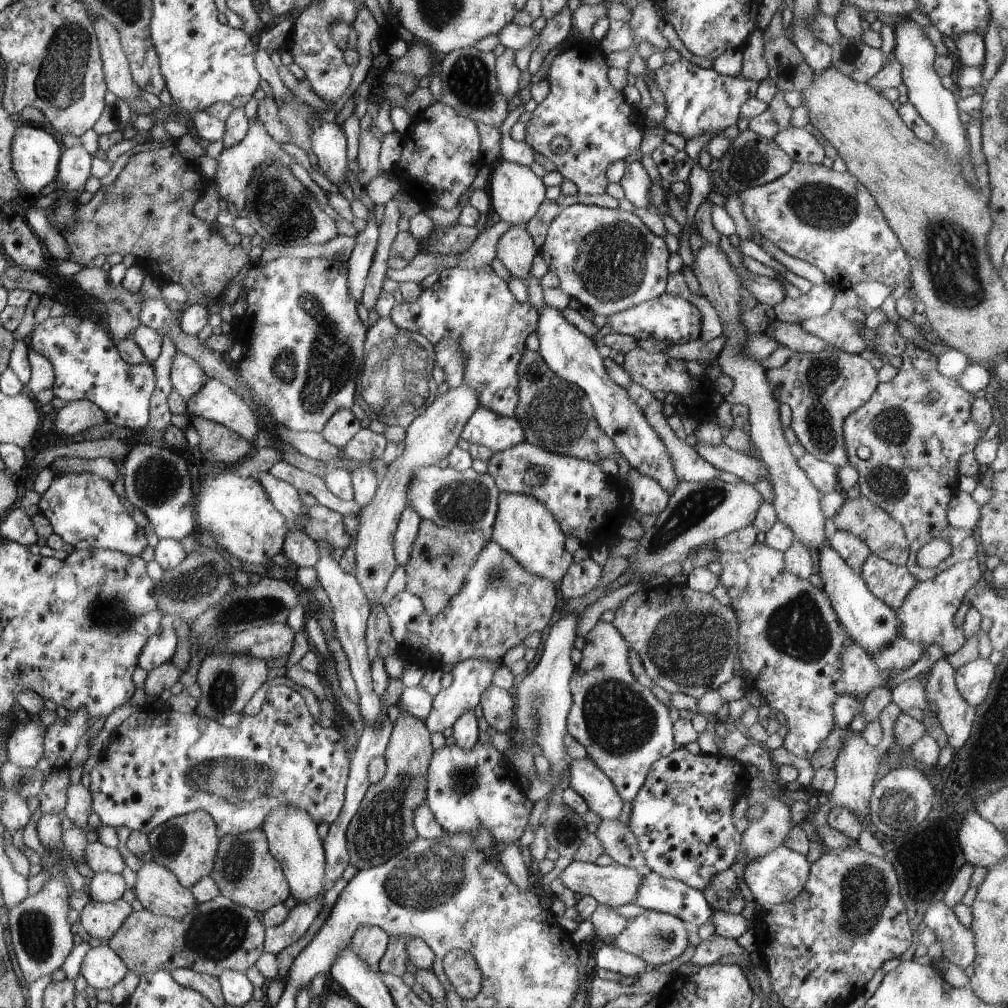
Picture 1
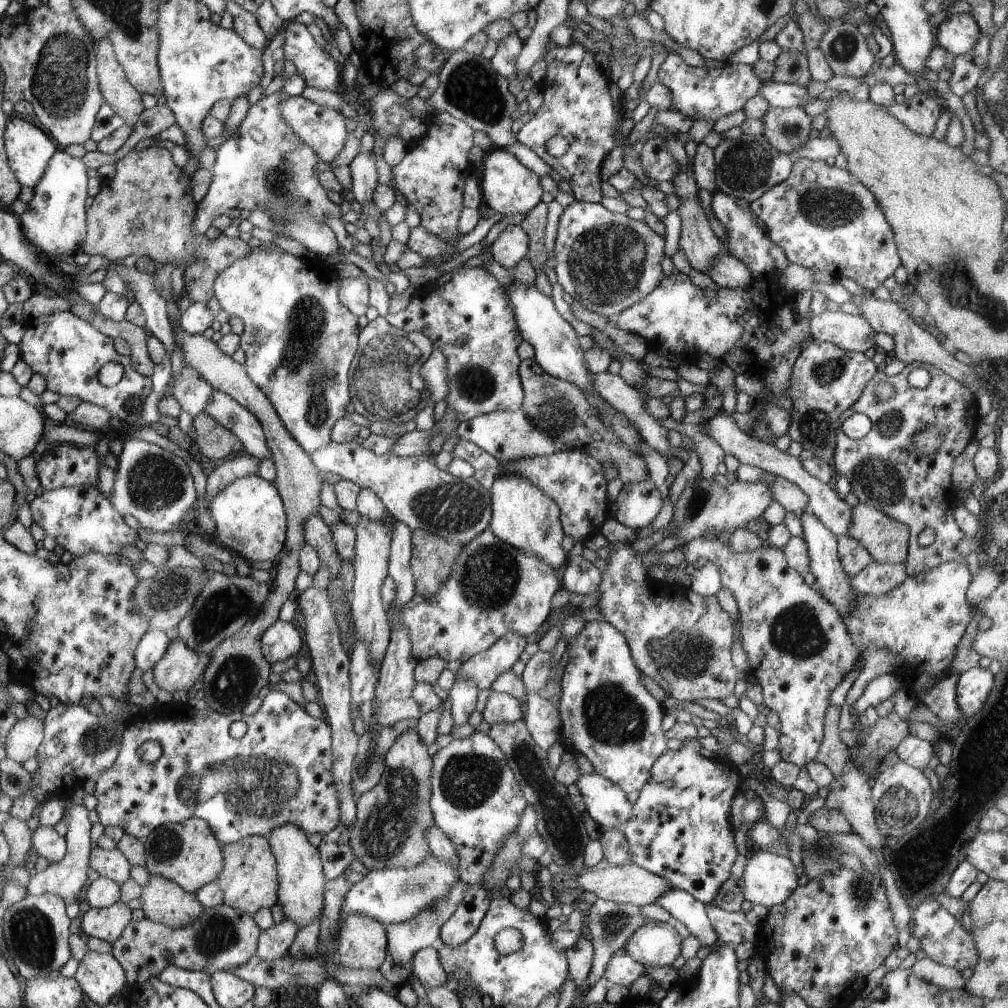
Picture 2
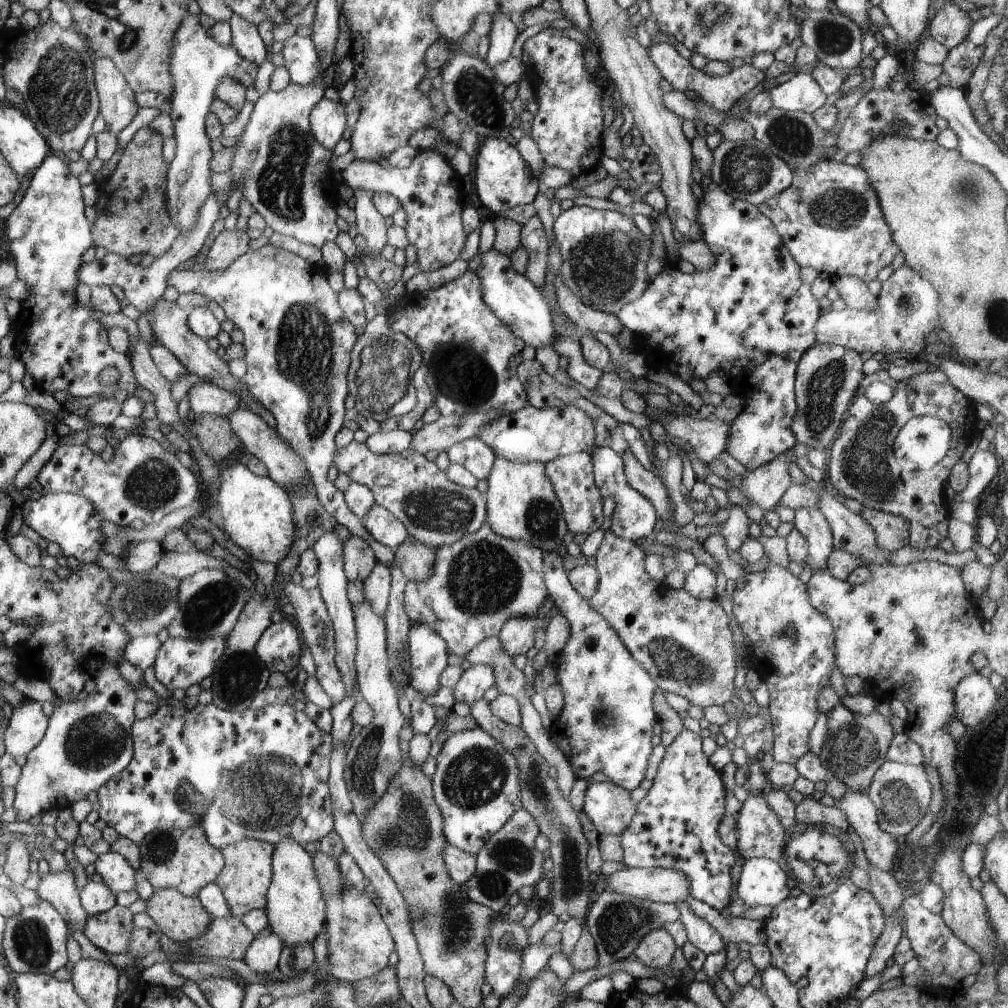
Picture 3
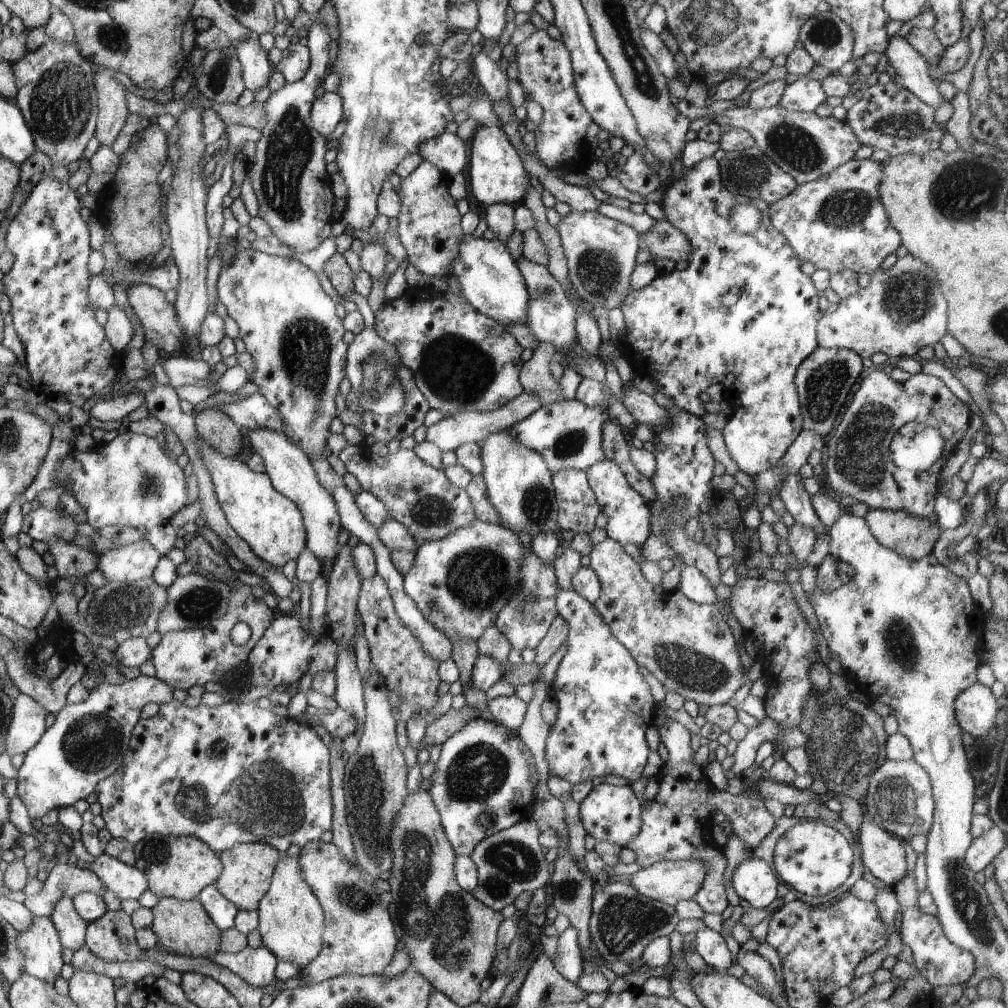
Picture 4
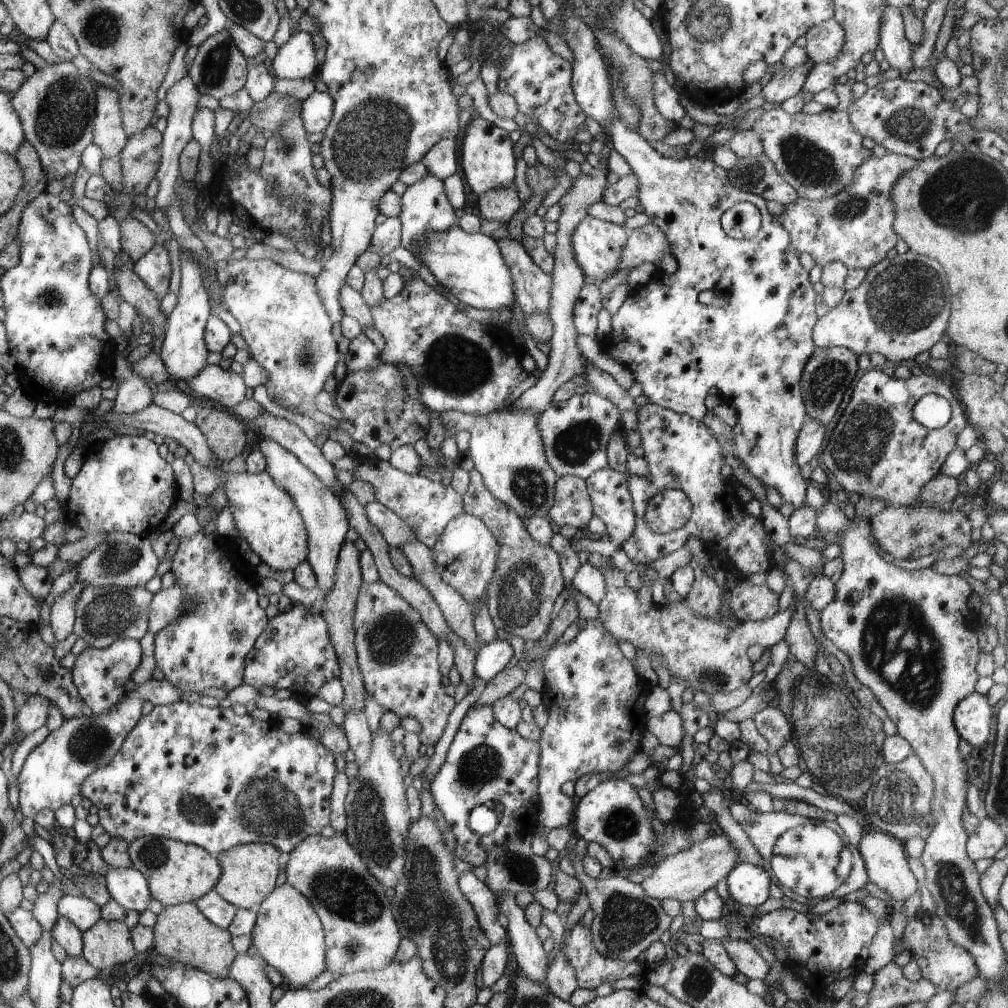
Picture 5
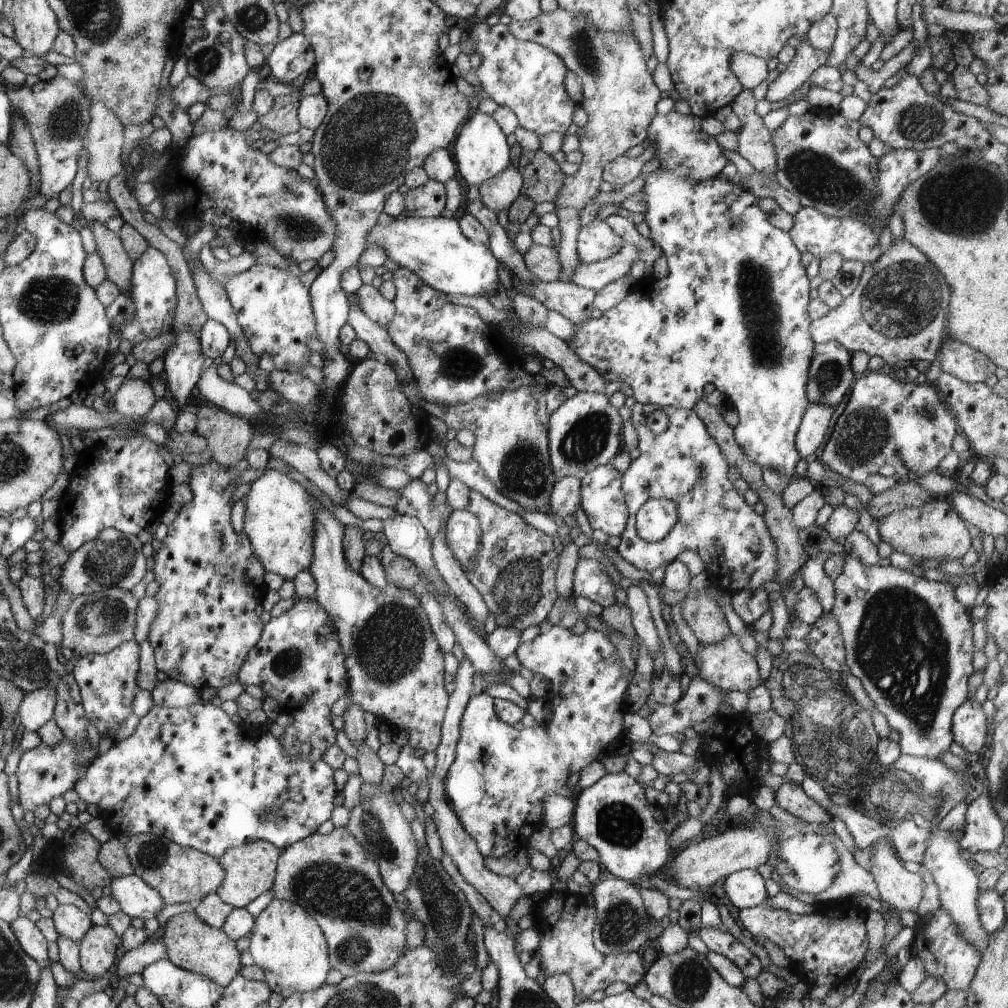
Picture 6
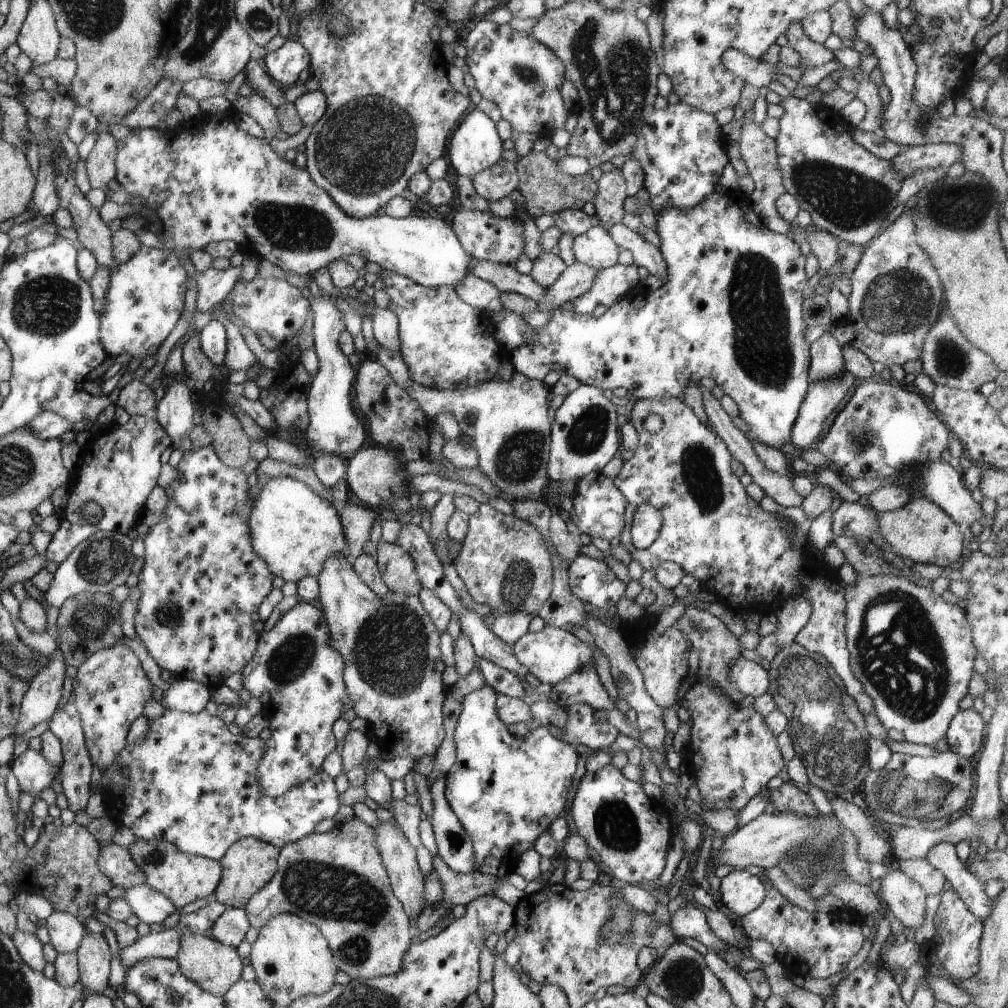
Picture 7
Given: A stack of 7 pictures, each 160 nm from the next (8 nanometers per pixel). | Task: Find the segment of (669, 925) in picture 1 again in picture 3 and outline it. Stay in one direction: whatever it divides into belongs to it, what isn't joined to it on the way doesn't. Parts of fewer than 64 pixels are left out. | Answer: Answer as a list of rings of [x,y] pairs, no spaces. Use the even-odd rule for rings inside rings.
[[[663,928],[644,935],[633,954],[644,966],[654,970],[670,966],[676,949],[674,940]]]

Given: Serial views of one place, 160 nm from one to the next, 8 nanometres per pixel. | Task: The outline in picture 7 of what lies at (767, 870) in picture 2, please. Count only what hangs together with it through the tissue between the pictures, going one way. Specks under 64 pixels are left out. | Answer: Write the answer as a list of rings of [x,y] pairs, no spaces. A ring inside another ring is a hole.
[[[734,869],[721,878],[720,900],[728,910],[742,918],[760,906],[767,887],[757,875],[752,875],[745,869]]]

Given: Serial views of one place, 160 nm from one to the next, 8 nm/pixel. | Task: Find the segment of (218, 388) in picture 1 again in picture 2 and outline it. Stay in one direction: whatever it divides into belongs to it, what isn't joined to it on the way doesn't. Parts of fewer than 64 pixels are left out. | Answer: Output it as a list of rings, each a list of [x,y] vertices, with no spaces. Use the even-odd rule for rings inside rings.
[[[214,391],[205,413],[232,431],[244,443],[244,450],[248,451],[248,455],[258,460],[273,458],[262,423],[230,395]]]

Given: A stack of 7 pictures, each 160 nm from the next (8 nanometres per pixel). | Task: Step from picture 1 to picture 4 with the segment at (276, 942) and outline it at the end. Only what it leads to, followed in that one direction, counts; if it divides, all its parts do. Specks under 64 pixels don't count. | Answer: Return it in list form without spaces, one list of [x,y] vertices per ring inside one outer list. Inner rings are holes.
[[[248,946],[235,953],[223,953],[220,950],[210,960],[228,968],[257,989],[265,988],[275,979],[275,968],[279,961],[277,956],[264,946],[257,949]]]

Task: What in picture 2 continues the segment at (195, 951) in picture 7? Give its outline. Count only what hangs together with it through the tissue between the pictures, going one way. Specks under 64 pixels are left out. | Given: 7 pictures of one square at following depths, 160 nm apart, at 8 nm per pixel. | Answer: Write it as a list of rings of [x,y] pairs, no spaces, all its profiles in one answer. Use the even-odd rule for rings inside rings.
[[[150,876],[140,895],[145,918],[174,929],[187,927],[204,912],[195,893],[185,891],[178,883]]]

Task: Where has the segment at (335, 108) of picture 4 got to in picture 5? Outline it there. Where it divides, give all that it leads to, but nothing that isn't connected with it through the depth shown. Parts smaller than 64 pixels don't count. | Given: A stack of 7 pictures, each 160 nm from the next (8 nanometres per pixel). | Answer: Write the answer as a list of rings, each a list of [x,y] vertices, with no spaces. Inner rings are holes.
[[[315,90],[311,95],[301,102],[301,117],[303,122],[303,127],[306,129],[307,133],[310,132],[324,132],[331,123],[331,118],[333,115],[333,98],[326,91],[319,93]]]

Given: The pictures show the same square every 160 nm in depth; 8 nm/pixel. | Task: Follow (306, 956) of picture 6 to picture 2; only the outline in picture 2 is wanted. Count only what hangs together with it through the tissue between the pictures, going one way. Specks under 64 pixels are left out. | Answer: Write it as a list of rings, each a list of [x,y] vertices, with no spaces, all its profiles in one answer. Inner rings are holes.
[[[288,823],[270,833],[271,850],[276,850],[275,858],[280,858],[280,890],[278,902],[284,912],[284,920],[292,921],[298,928],[304,928],[319,920],[323,909],[325,876],[318,849],[306,838],[306,833]]]

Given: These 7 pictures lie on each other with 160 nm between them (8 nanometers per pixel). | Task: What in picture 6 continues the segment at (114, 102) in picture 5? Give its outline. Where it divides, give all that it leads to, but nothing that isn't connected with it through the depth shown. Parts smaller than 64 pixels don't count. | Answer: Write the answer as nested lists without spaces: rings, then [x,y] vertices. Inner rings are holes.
[[[102,101],[91,102],[91,122],[87,126],[86,148],[90,160],[87,162],[89,179],[94,185],[108,182],[116,175],[125,173],[126,166],[122,164],[122,144],[124,144],[124,125],[122,120]]]

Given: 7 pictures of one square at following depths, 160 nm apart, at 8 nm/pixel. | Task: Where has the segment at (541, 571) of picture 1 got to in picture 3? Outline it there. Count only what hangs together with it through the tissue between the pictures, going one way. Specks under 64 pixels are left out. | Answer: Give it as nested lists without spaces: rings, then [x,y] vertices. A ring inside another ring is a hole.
[[[496,456],[487,478],[487,515],[485,522],[501,537],[531,542],[542,552],[557,550],[567,532],[561,502],[541,462],[521,463]]]

